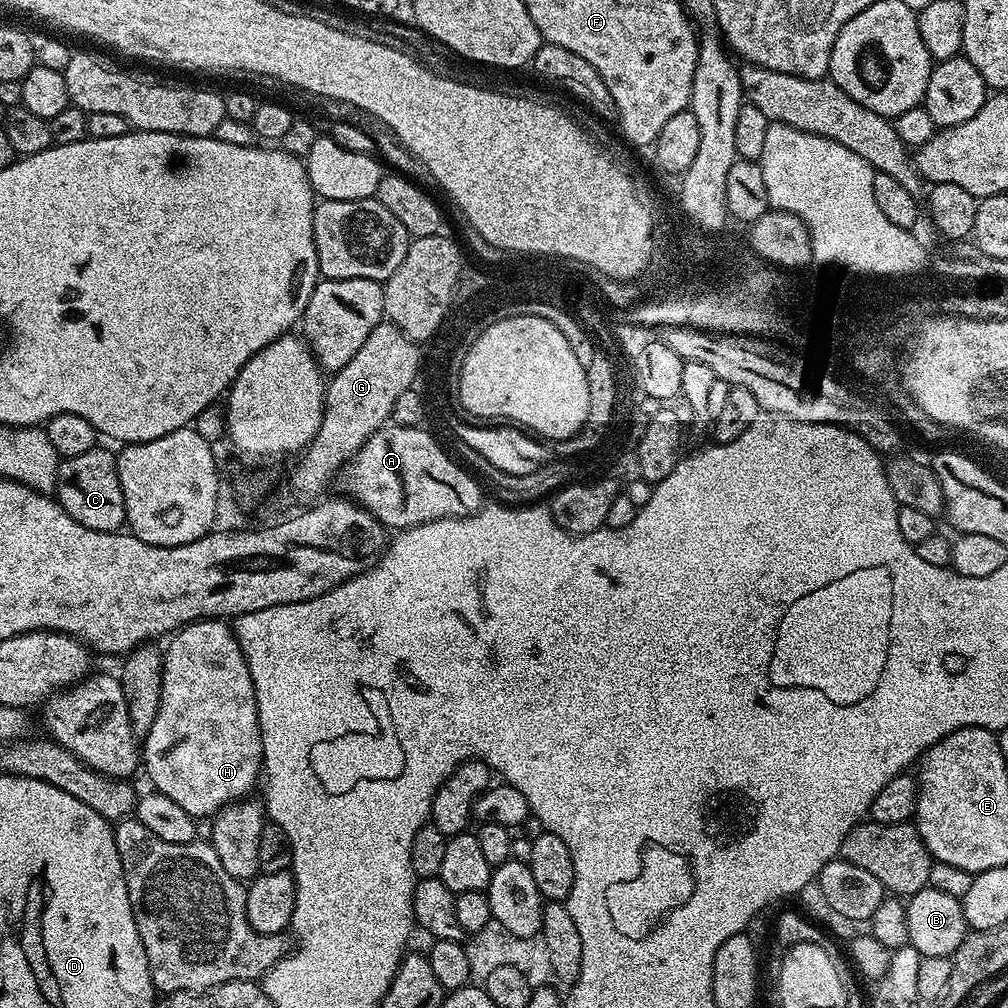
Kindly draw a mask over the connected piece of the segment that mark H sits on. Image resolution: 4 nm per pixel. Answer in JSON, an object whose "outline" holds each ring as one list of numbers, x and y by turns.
{"outline":[[205,618,196,620,193,624,187,624,185,628,180,629,167,641,168,649,163,649,162,655,164,665,162,666,162,698,158,702,158,714,154,718,154,726,142,737,142,768,148,771,148,780,153,789,166,798,178,802,186,814,193,818,211,818,216,815,220,809,228,804,233,804,235,800,245,799,252,787,257,787,258,781,262,776,262,765,264,762,264,751,262,750,262,734,260,733,260,719,258,718,258,706,256,705,256,695,254,694,254,682,250,678,250,670,246,666,246,658,242,654,242,646,236,640,235,631,228,628,223,619]]}

